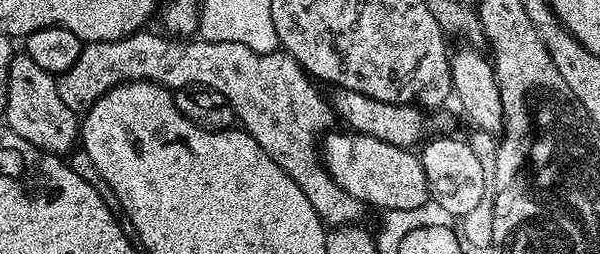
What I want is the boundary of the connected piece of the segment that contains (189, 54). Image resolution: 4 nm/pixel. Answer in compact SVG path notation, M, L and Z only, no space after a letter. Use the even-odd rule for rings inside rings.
M148 31L131 32L117 40L85 43L82 54L78 54L78 62L56 76L58 98L62 98L70 110L83 114L114 86L135 80L148 80L169 90L186 84L210 86L230 102L239 127L249 132L254 142L258 142L258 146L262 146L262 150L266 150L266 154L298 182L325 225L351 225L360 220L366 205L334 182L332 175L324 169L318 147L338 117L329 97L316 89L317 81L293 56L283 50L255 52L250 46L242 46L242 42L173 38L159 31Z

